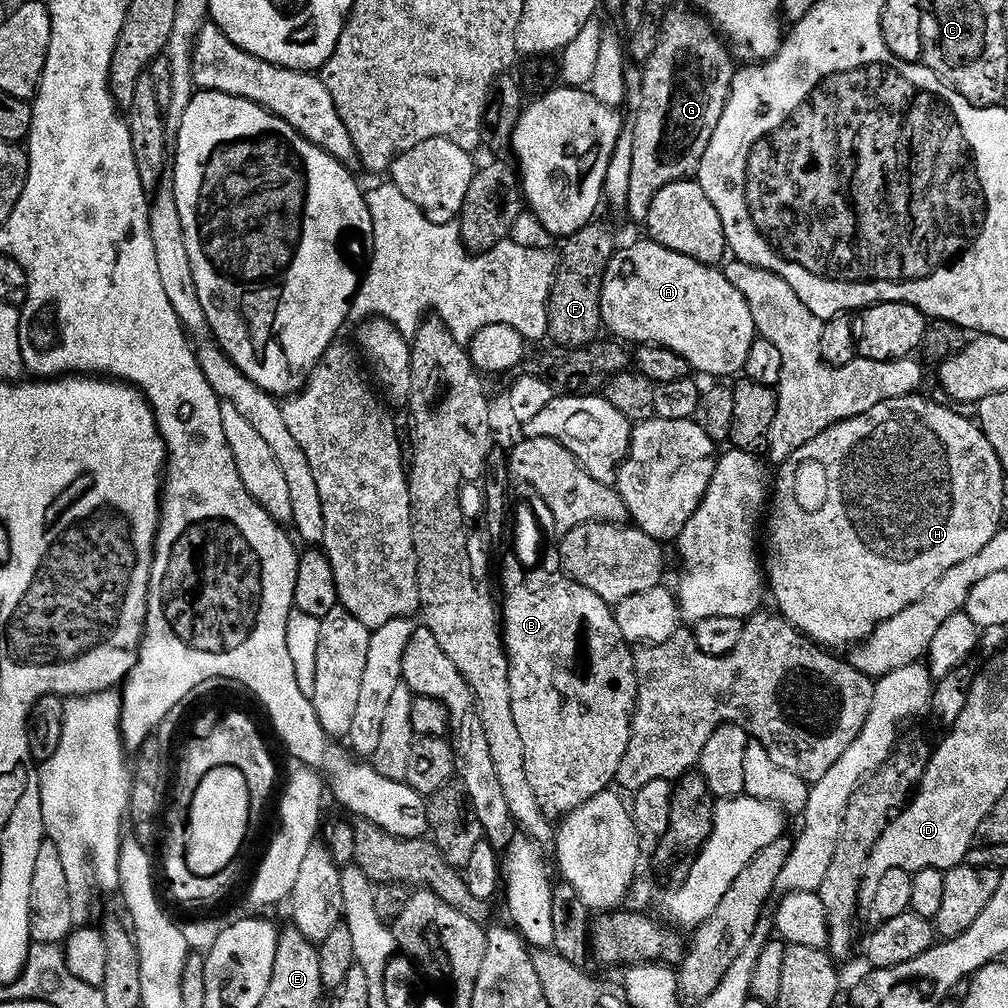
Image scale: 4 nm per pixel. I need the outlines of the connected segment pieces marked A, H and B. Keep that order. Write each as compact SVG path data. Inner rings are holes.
M650 238L643 239L612 254L602 282L601 325L607 331L609 328L613 332L611 335L625 345L668 348L686 358L688 365L697 373L705 372L708 376L743 373L750 346L754 346L758 333L754 316L750 314L740 291L725 278L719 267L694 262L694 258L686 258L686 254L666 250L666 246L658 246Z
M913 394L911 396L903 396L897 400L887 400L878 406L874 406L874 410L870 410L865 416L858 418L850 418L841 424L835 424L830 430L826 430L822 434L818 434L818 438L814 438L810 442L806 442L806 446L802 446L802 450L794 450L792 457L786 463L779 465L780 472L774 476L774 491L770 496L770 511L766 516L766 536L768 532L768 556L766 552L766 584L770 589L770 596L776 599L779 615L783 616L792 627L797 628L802 636L807 636L814 644L823 646L828 650L840 650L836 648L844 648L847 644L851 646L859 645L861 642L867 641L872 635L872 631L879 626L885 624L887 620L894 618L896 614L902 614L904 610L910 606L914 606L914 602L918 602L918 598L922 598L934 586L934 582L938 582L938 578L942 578L942 574L946 574L946 570L954 570L954 566L966 562L966 558L974 558L974 554L978 554L978 550L990 546L993 538L999 534L1004 520L1004 476L1006 470L1001 466L998 454L994 454L994 448L990 446L990 442L986 438L986 434L981 430L979 423L975 419L967 420L964 416L959 416L955 412L955 407L944 404L931 404L924 397L924 394Z
M506 565L498 568L498 584L504 594L502 600L502 643L508 653L508 677L510 678L510 698L514 710L514 723L518 725L518 735L522 737L522 747L526 750L526 779L530 790L534 792L538 806L548 818L563 818L578 806L590 802L598 794L609 791L613 787L618 766L626 756L632 737L632 716L636 712L638 698L638 682L636 681L636 658L633 649L622 638L622 630L618 630L618 622L613 605L607 604L592 590L586 590L573 580L562 584L508 584Z

